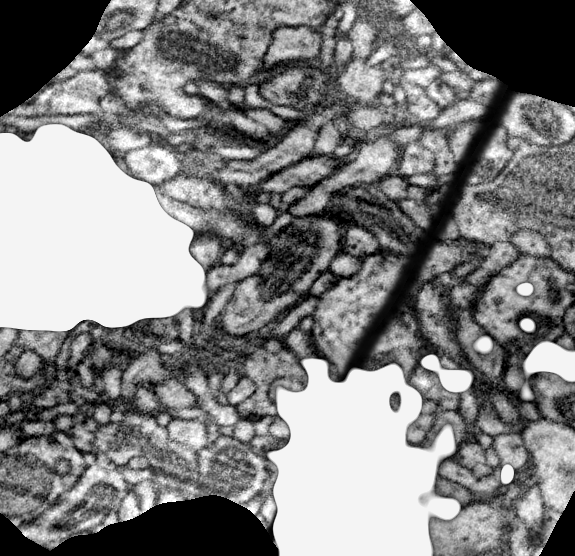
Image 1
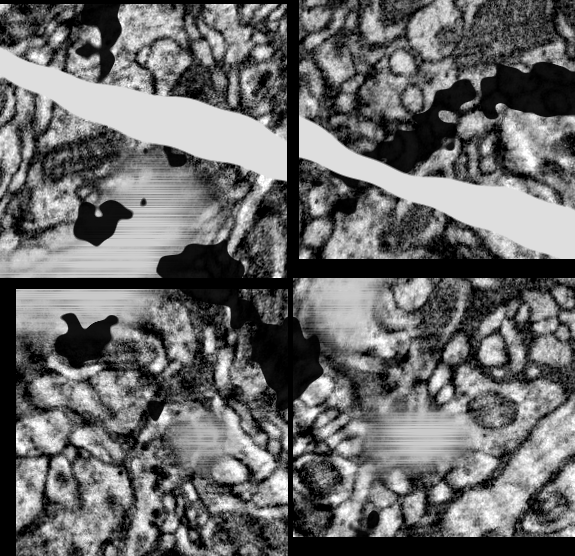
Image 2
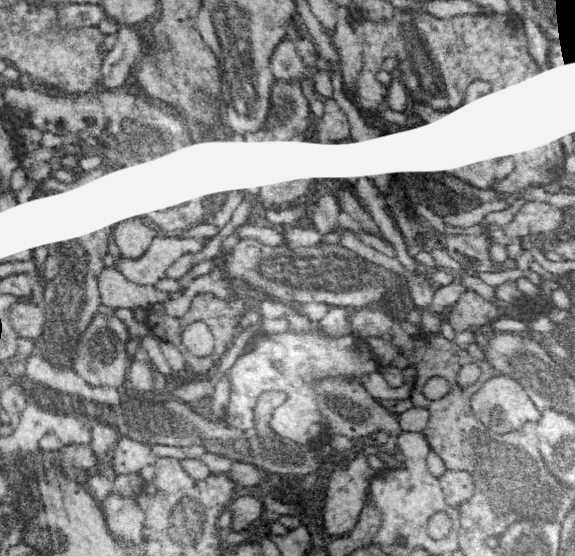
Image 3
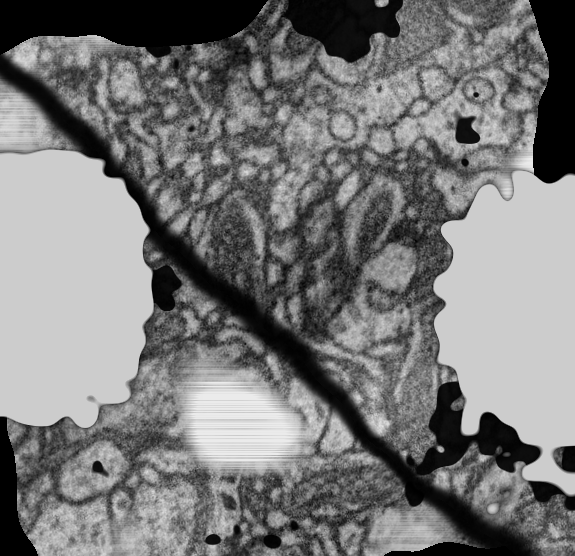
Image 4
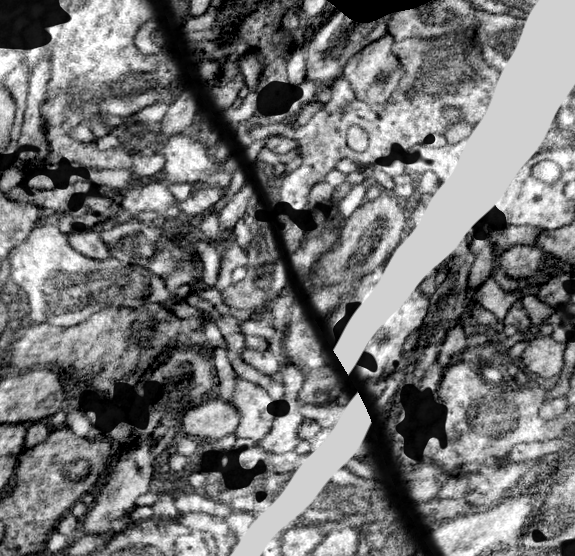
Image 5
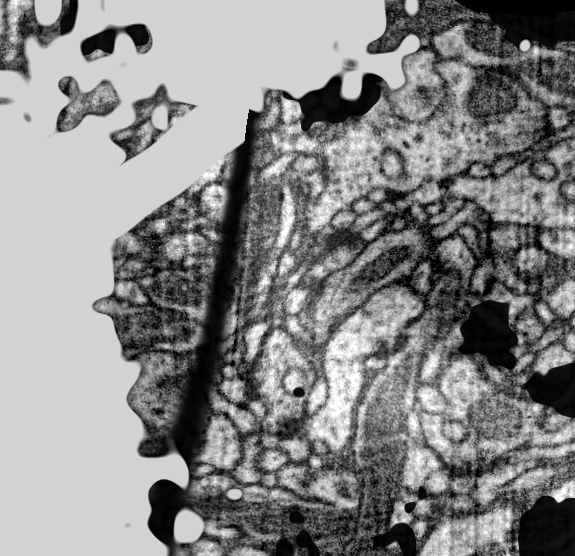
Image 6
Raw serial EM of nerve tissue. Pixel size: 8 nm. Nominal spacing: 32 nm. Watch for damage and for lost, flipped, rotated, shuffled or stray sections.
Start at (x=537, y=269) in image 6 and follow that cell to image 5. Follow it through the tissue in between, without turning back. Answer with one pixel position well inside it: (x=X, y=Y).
(x=521, y=262)

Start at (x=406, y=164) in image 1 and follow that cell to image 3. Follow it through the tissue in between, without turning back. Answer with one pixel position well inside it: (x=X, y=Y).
(x=470, y=311)

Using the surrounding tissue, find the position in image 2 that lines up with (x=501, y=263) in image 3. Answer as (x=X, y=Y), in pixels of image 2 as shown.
(x=271, y=47)

